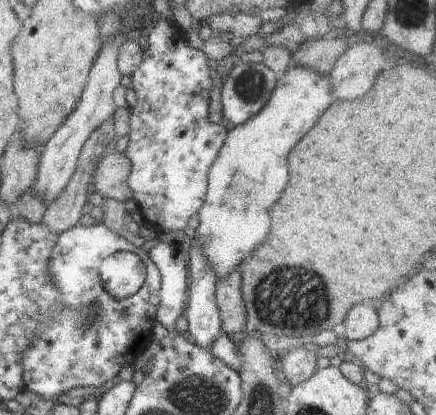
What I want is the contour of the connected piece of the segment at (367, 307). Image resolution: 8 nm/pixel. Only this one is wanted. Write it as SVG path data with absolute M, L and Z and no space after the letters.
M358 303L354 305L346 316L344 336L349 341L359 341L372 336L379 325L379 314L372 303Z

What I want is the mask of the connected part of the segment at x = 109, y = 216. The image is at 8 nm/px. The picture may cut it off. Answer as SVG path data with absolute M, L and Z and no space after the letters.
M104 197L101 208L103 210L102 223L112 232L129 240L134 246L144 246L145 240L138 231L139 226L134 222L123 203Z

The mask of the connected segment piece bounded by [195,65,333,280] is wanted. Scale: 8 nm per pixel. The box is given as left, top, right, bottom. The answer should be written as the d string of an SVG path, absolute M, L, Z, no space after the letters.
M291 65L277 76L274 90L264 108L254 116L236 125L227 135L222 148L212 163L208 175L207 193L204 204L197 212L199 226L195 230L199 238L201 251L211 262L217 274L217 280L230 271L238 270L239 264L260 244L270 232L268 210L280 198L288 184L288 154L302 140L302 136L318 122L320 114L332 104L333 86L329 75L323 75L310 67Z

